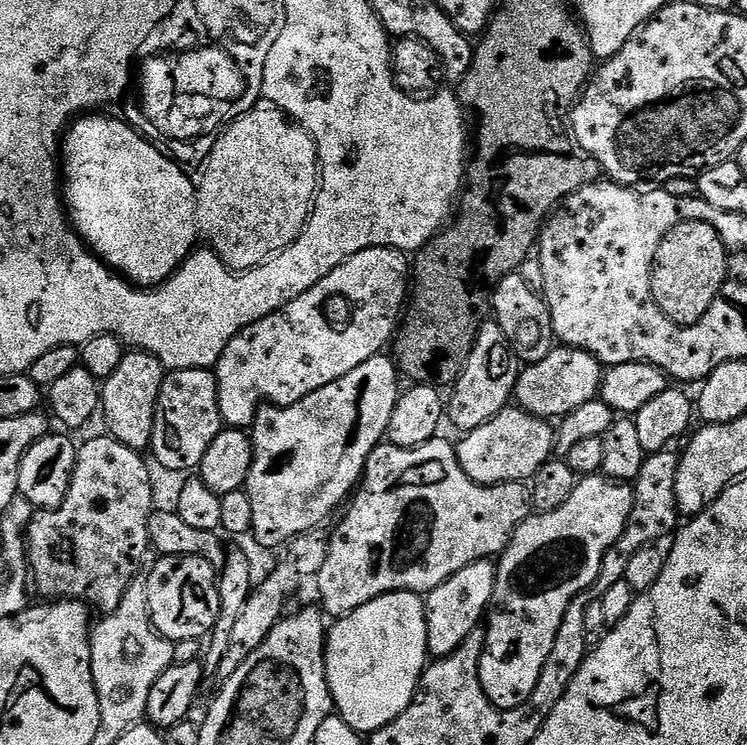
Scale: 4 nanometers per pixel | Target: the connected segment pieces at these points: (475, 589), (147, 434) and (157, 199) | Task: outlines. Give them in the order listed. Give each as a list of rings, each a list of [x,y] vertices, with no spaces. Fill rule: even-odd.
[[[491,559],[479,560],[444,580],[423,597],[424,613],[428,623],[428,650],[433,657],[448,656],[466,637],[477,631],[476,624],[485,619],[492,603],[492,587],[496,585],[496,564]]]
[[[125,351],[118,370],[114,370],[114,374],[110,374],[110,378],[103,381],[100,390],[102,420],[104,416],[104,424],[108,427],[105,428],[107,435],[138,453],[151,449],[156,403],[165,375],[166,369],[162,362],[158,362],[158,358],[154,358],[150,353]]]
[[[81,116],[77,117],[67,128],[62,138],[60,151],[62,157],[62,200],[65,209],[76,234],[85,245],[95,254],[106,259],[109,267],[116,268],[123,273],[125,279],[133,284],[148,285],[155,284],[161,277],[167,275],[172,267],[183,264],[195,249],[195,242],[199,239],[199,228],[196,226],[197,206],[192,199],[194,182],[184,178],[177,169],[175,161],[166,158],[165,154],[158,156],[150,146],[146,146],[142,140],[138,140],[128,128],[120,126],[115,117],[108,116]]]

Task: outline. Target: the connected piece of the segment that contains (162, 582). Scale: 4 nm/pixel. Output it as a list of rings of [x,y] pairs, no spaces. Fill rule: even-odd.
[[[160,556],[147,576],[148,609],[161,636],[173,642],[200,642],[215,629],[220,619],[220,585],[217,569],[210,562],[200,556]]]

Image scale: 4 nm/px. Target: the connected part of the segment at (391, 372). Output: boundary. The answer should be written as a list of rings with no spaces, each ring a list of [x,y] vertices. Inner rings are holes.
[[[381,354],[362,362],[362,366],[350,370],[350,374],[338,378],[338,382],[330,382],[330,386],[322,386],[322,390],[314,390],[314,394],[306,394],[306,398],[290,406],[261,406],[257,410],[250,429],[252,465],[246,491],[254,510],[251,535],[256,536],[262,547],[284,546],[297,536],[319,529],[323,525],[320,523],[340,503],[343,505],[361,483],[370,454],[385,439],[390,414],[394,414],[396,399],[402,391],[401,385],[396,385],[398,369],[386,357]]]

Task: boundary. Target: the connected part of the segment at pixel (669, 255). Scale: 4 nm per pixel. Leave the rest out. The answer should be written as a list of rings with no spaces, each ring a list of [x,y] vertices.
[[[683,220],[672,227],[653,256],[651,296],[655,304],[676,325],[696,325],[727,283],[729,255],[728,246],[710,223]]]

